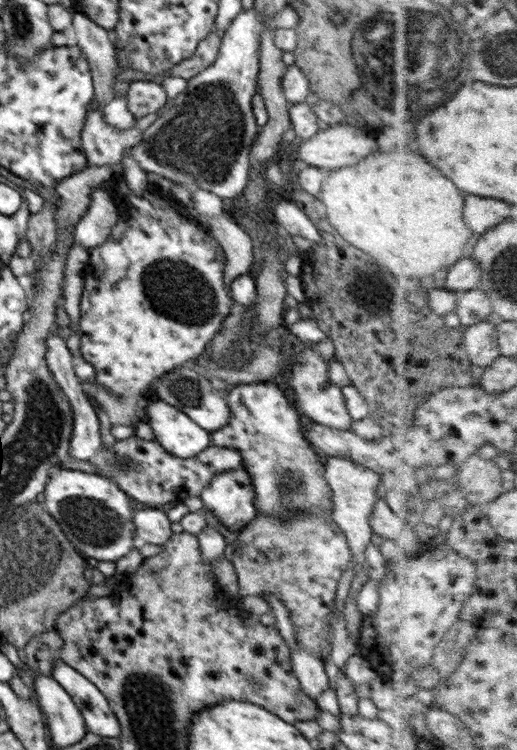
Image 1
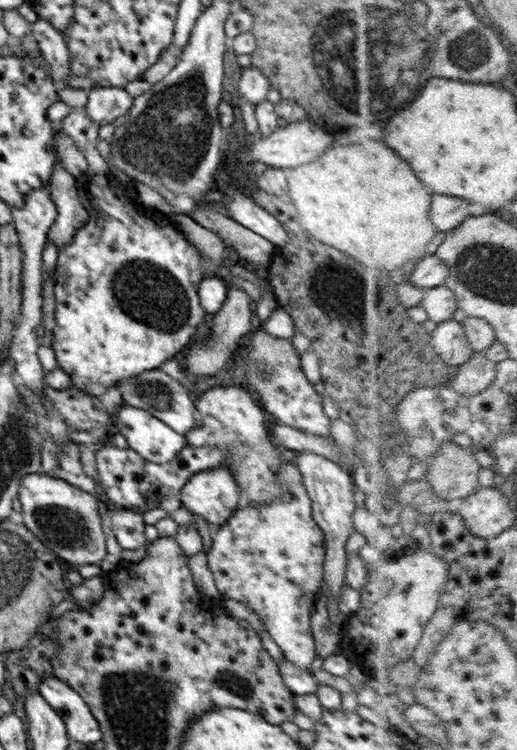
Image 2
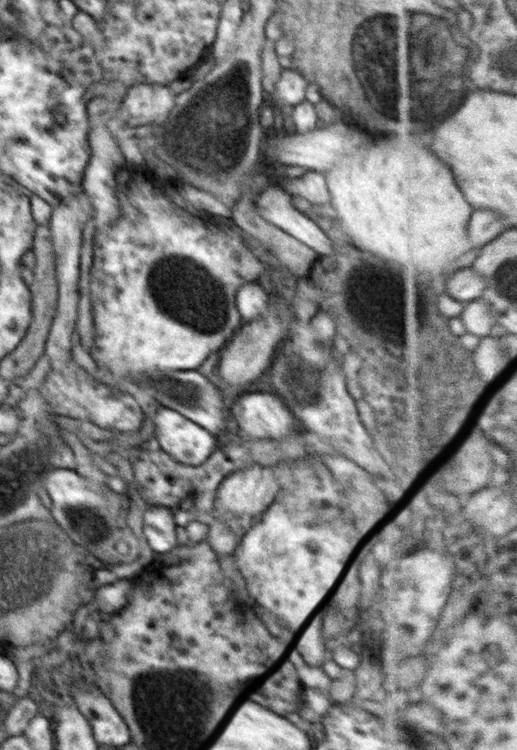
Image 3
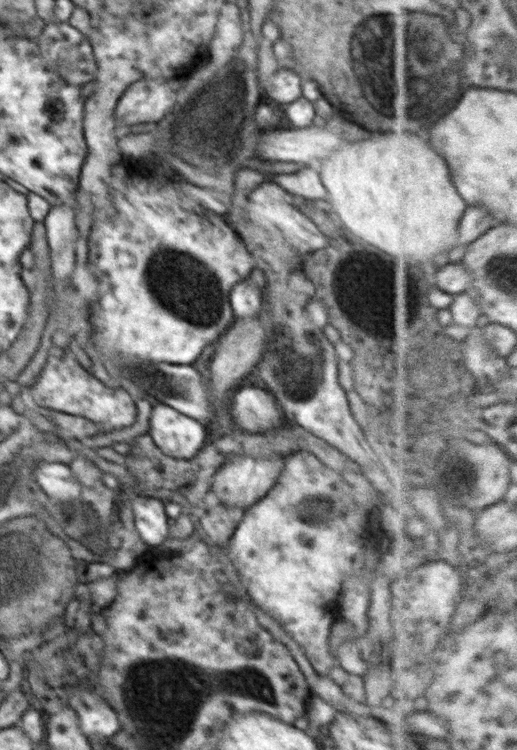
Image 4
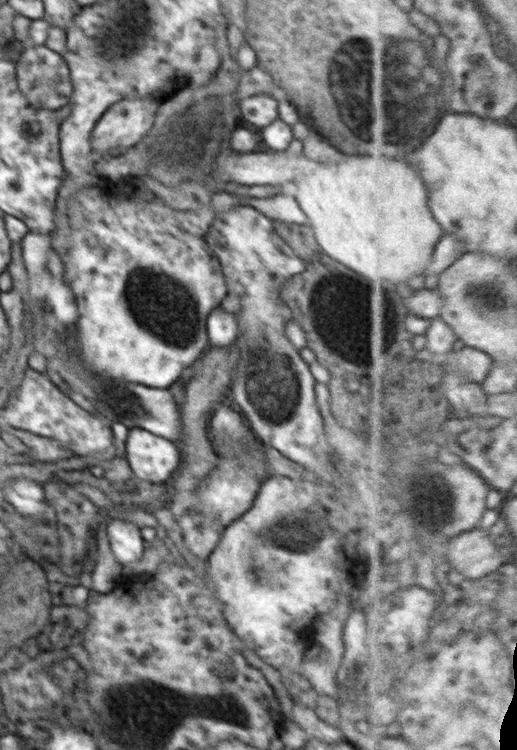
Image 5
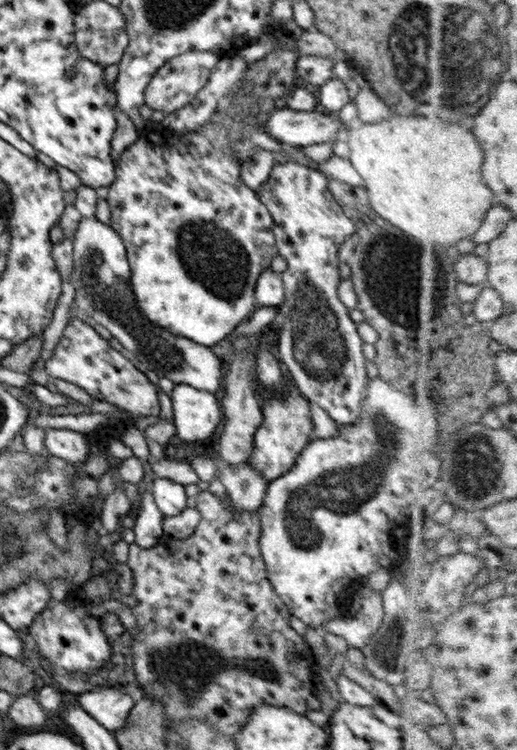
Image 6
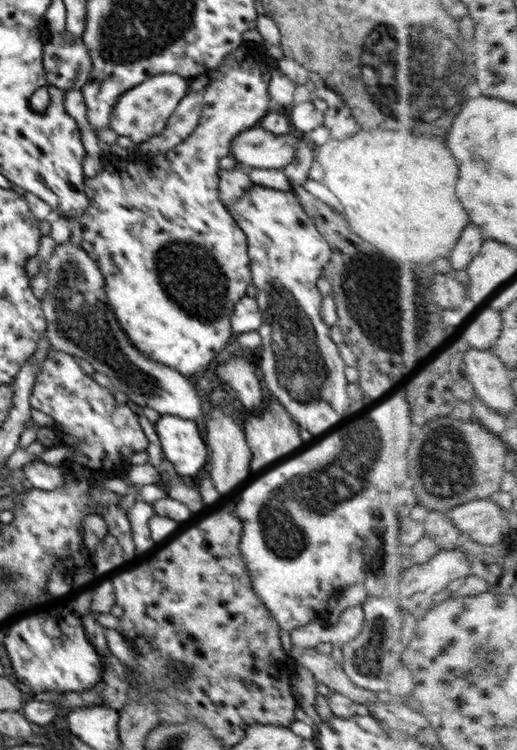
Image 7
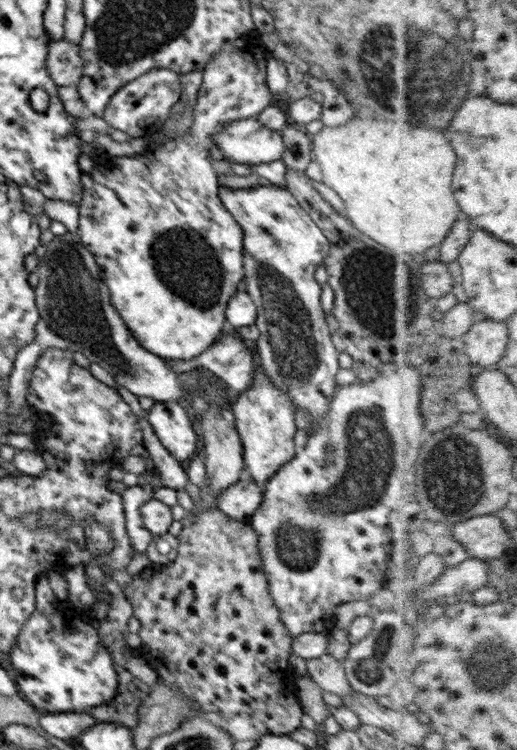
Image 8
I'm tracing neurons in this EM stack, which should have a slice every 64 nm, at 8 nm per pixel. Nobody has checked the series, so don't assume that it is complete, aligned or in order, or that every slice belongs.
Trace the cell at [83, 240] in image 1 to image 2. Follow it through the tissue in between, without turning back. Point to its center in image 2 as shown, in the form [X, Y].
[72, 217]

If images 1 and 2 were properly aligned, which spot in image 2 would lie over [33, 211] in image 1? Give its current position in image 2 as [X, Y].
[0, 220]

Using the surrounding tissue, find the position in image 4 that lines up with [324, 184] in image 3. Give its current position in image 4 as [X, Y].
[318, 179]

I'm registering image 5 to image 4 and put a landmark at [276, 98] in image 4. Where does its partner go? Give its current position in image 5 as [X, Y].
[253, 122]

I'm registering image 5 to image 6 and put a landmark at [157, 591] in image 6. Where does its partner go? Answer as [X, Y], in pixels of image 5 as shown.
[118, 636]

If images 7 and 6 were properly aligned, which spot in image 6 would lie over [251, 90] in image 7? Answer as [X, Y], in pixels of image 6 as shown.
[281, 66]

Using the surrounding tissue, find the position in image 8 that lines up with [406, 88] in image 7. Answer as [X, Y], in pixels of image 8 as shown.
[403, 83]

